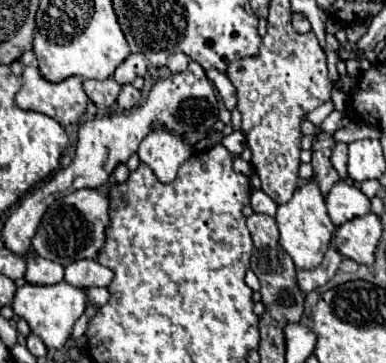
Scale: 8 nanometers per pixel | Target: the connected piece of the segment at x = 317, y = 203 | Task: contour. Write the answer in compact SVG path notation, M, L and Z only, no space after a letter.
M315 178L307 180L301 188L295 190L293 198L287 204L281 204L275 214L279 226L279 244L293 258L295 268L315 268L321 262L321 256L327 252L335 226L325 208L325 196L321 194Z

